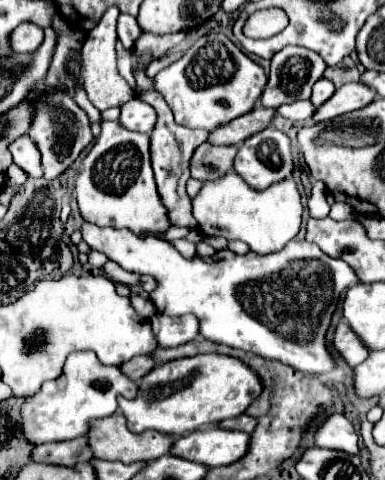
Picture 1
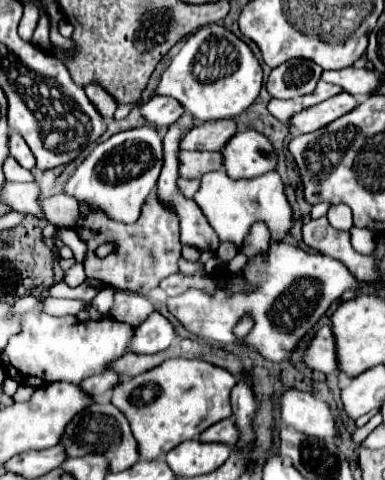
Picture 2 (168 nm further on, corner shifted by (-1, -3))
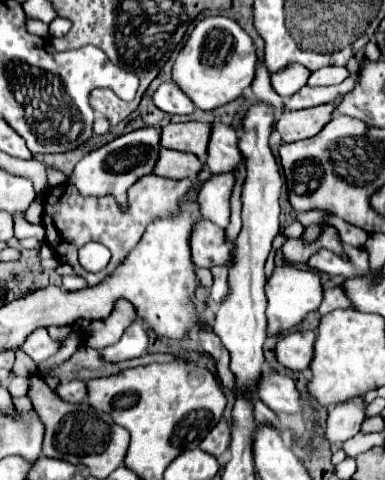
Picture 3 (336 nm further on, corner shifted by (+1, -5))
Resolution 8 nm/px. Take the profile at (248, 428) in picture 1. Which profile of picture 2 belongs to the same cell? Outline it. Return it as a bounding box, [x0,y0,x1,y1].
[201,418,239,444]

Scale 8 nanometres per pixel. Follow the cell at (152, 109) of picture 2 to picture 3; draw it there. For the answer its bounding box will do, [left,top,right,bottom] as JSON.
[153,80,195,114]

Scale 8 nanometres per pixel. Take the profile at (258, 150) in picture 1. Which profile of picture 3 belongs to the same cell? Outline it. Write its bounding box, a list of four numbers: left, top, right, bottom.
[207,122,243,174]

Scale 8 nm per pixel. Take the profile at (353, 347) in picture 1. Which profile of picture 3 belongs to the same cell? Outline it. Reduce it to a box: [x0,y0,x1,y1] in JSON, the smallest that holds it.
[275,330,315,372]

